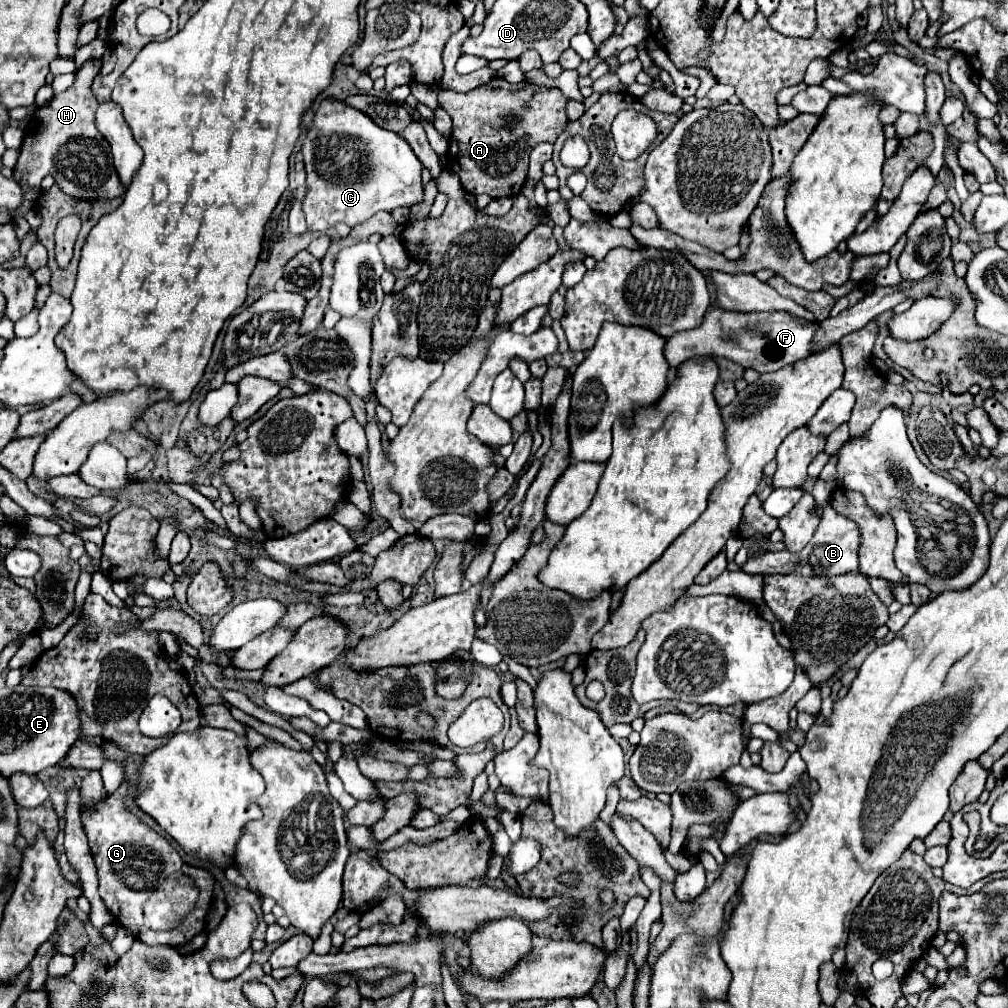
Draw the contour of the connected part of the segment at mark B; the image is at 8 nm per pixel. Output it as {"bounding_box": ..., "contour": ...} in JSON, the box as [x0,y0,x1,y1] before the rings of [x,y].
{"bounding_box":[743,479,859,577],"contour":[[[817,479],[811,492],[817,506],[821,508],[821,523],[813,535],[813,539],[805,545],[801,553],[765,553],[759,557],[749,557],[747,563],[743,565],[745,573],[759,573],[759,575],[771,575],[771,573],[797,573],[797,575],[823,575],[823,577],[835,577],[835,575],[845,575],[845,573],[859,573],[859,563],[857,563],[857,545],[859,545],[859,531],[853,521],[847,517],[839,515],[829,504],[829,498],[837,488],[835,481],[825,482]]]}

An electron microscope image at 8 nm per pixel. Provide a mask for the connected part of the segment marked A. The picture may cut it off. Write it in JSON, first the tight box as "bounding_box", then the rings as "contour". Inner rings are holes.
{"bounding_box":[439,77,569,195],"contour":[[[493,77],[489,83],[479,85],[467,93],[441,91],[439,105],[453,119],[447,165],[461,177],[463,189],[473,195],[519,195],[527,179],[529,153],[533,151],[533,147],[543,141],[555,143],[555,139],[569,123],[569,117],[565,113],[567,97],[559,89],[533,85],[529,81],[509,83],[501,77]],[[525,105],[529,105],[529,109],[525,109]],[[509,113],[517,117],[511,131],[509,127],[505,127],[505,119]]]}

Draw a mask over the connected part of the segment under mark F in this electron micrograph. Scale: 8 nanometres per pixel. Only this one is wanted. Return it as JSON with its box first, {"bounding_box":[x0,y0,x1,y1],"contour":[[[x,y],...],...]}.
{"bounding_box":[665,307,817,373],"contour":[[[713,307],[705,313],[699,327],[675,333],[667,339],[665,357],[671,367],[677,367],[691,357],[727,357],[745,369],[767,373],[809,357],[813,353],[817,329],[817,321],[801,321],[801,317],[789,317],[789,313],[729,313]]]}

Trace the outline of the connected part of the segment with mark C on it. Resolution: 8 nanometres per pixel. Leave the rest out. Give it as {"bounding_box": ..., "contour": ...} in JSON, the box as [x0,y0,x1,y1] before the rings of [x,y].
{"bounding_box":[301,99,423,231],"contour":[[[325,99],[315,113],[315,121],[307,131],[307,139],[301,147],[305,171],[307,171],[307,193],[303,201],[303,213],[309,231],[327,231],[337,223],[347,223],[349,227],[369,221],[379,211],[393,211],[397,207],[411,207],[423,199],[421,171],[423,165],[417,155],[409,149],[409,143],[387,129],[377,127],[365,113],[347,107],[343,101]]]}

